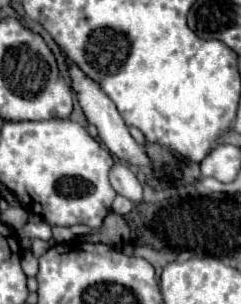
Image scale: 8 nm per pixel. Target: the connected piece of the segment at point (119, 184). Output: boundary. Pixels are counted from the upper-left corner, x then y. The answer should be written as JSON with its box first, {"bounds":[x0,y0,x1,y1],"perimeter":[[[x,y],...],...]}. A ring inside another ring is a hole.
{"bounds":[110,163,142,203],"perimeter":[[[116,163],[110,171],[110,183],[114,191],[132,203],[142,202],[142,185],[124,163]]]}

